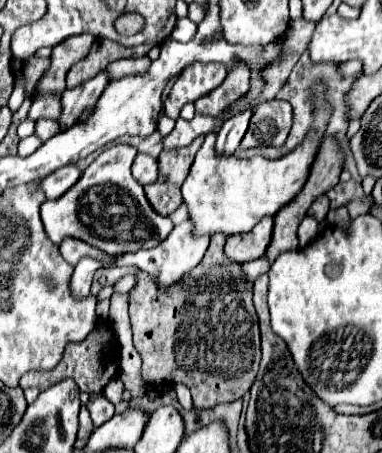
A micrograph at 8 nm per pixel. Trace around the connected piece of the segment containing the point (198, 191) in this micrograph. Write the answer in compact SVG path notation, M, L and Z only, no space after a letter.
M316 81L312 85L312 103L316 109L312 129L308 131L308 135L296 149L292 149L288 155L280 159L222 157L222 155L216 155L216 133L206 135L204 145L196 153L190 175L186 177L182 185L184 203L188 205L188 213L190 213L190 219L194 221L196 235L248 233L254 229L254 225L262 217L276 215L286 203L290 203L300 193L300 189L304 187L310 175L310 167L320 147L320 139L324 137L330 115L332 115L326 89L328 87L322 81Z

